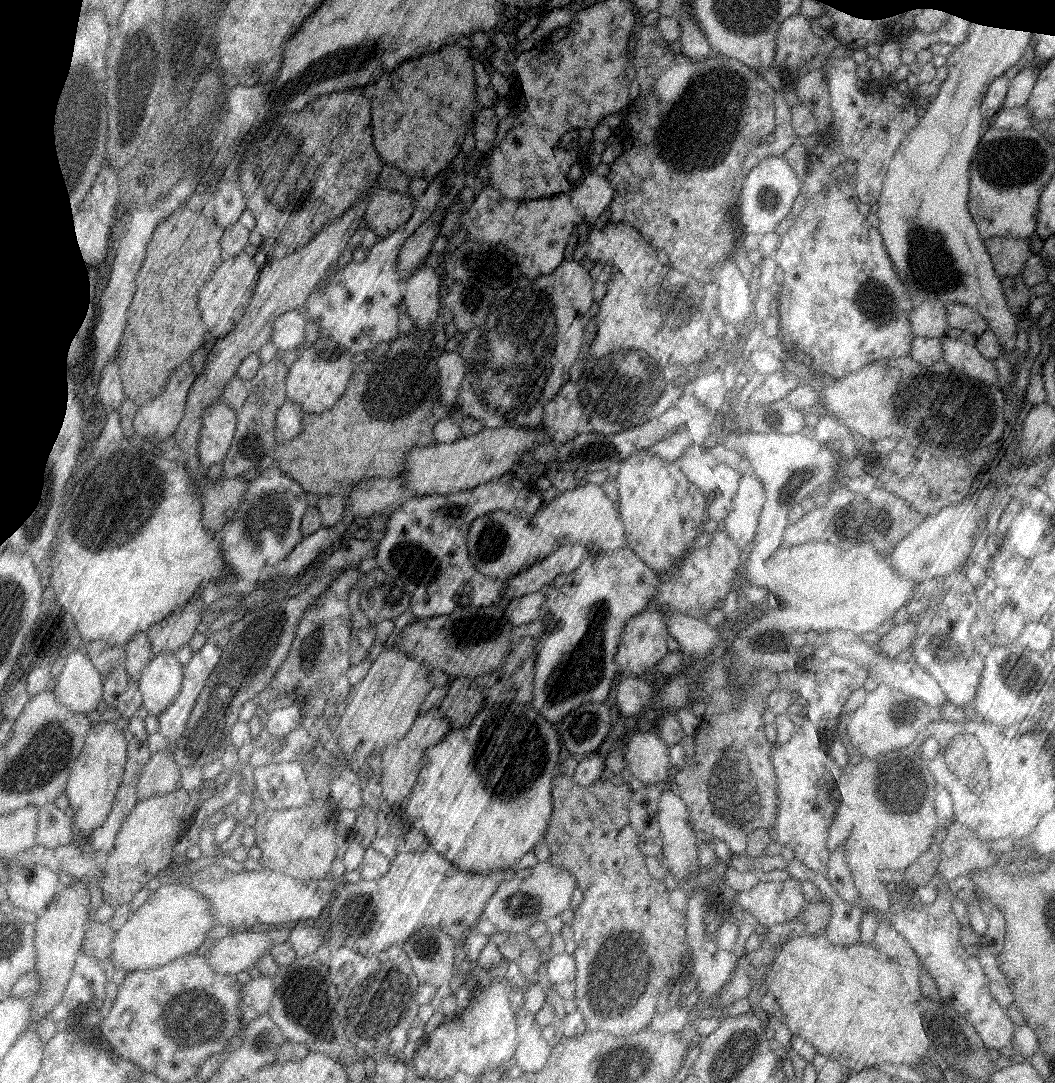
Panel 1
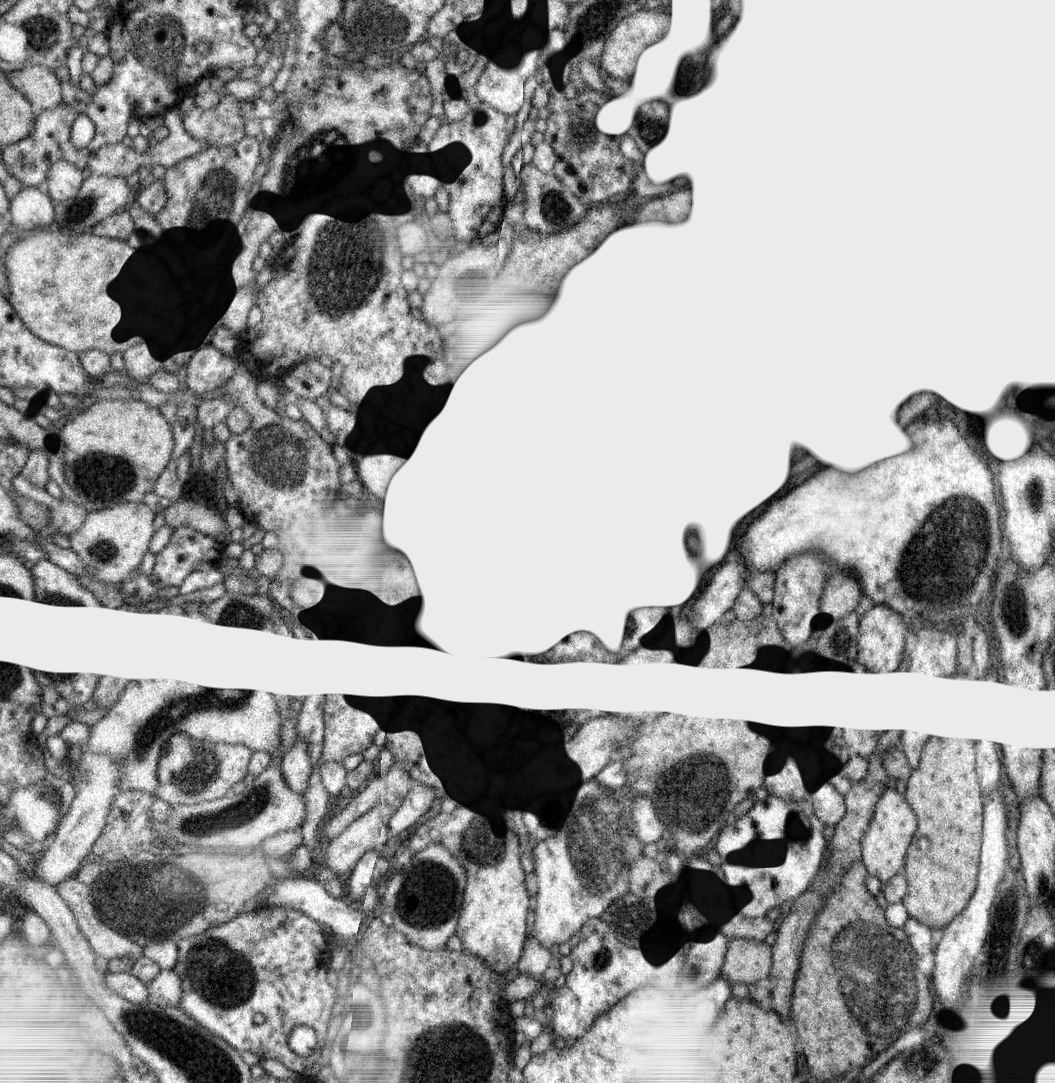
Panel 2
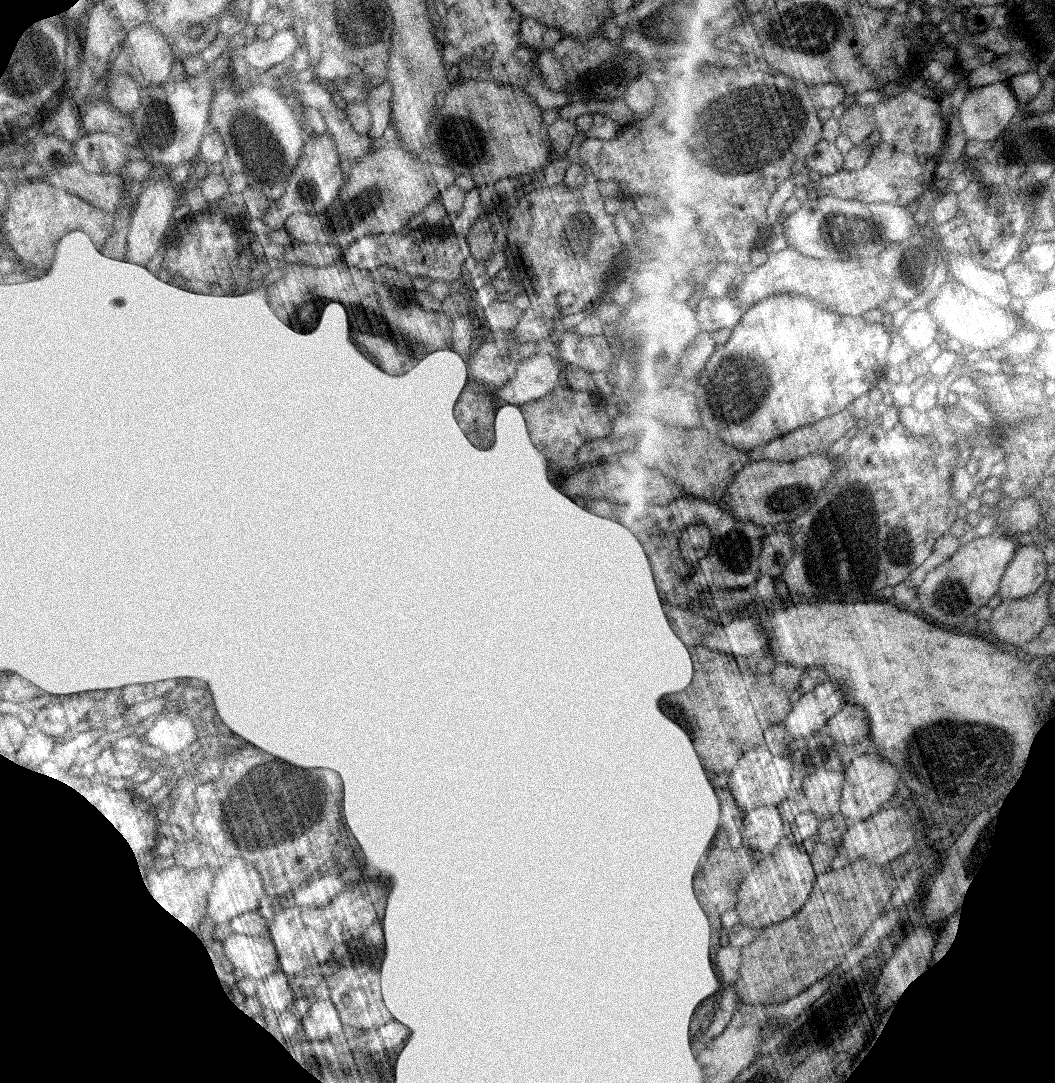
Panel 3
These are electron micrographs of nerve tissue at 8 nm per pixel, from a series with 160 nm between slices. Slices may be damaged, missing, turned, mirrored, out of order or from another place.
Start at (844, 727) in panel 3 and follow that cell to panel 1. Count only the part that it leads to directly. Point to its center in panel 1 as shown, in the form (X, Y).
(221, 502)

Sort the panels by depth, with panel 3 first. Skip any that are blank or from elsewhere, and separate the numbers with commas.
3, 2, 1

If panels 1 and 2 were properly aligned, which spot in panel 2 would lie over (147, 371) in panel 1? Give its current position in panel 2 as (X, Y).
(953, 746)

